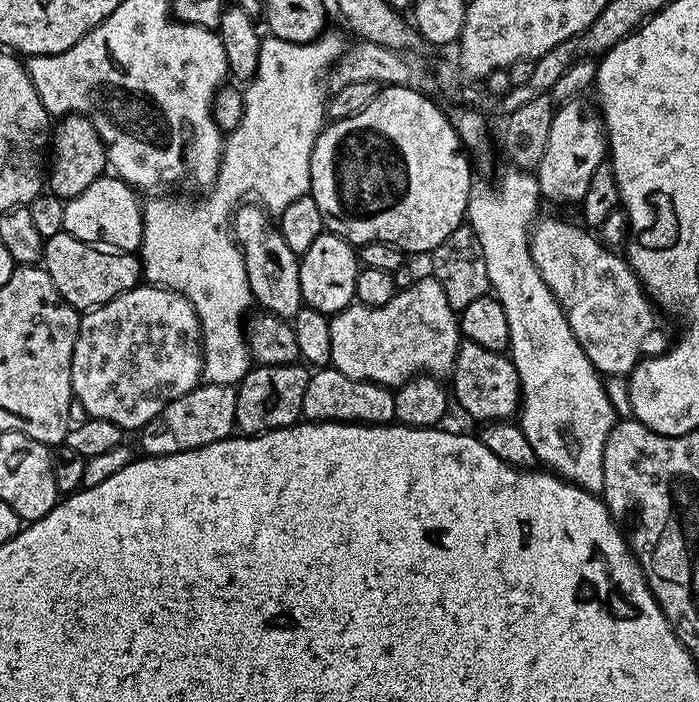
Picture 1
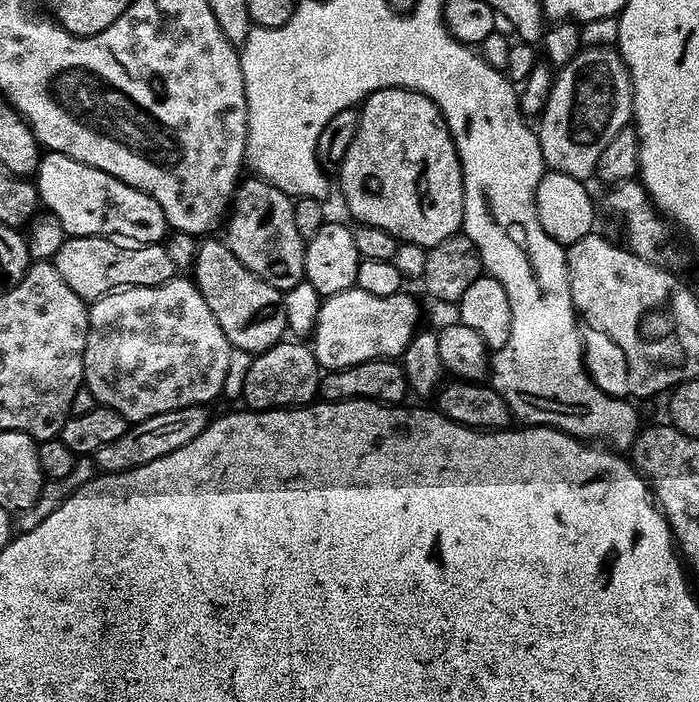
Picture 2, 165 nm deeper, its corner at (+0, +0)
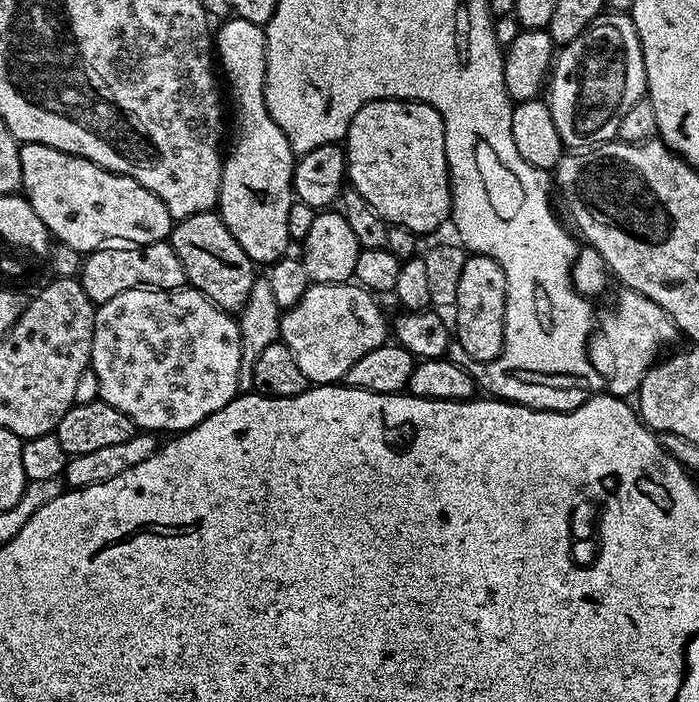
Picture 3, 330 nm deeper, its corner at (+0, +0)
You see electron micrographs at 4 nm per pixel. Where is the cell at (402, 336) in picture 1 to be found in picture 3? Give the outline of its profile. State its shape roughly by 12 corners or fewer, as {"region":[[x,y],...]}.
{"region":[[355,282],[309,283],[278,321],[313,385],[335,384],[389,339]]}

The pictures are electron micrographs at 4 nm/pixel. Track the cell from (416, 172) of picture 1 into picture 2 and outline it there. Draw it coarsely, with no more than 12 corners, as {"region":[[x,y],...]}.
{"region":[[363,101],[338,169],[355,223],[426,249],[464,223],[444,115]]}

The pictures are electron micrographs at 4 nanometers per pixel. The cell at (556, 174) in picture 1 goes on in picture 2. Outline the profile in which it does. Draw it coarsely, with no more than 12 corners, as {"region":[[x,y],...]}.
{"region":[[615,47],[555,73],[538,135],[545,165],[587,181],[632,120]]}

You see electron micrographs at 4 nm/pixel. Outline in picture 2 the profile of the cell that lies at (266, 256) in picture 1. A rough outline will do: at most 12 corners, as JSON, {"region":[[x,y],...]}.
{"region":[[241,179],[228,248],[285,293],[304,280],[294,200]]}

